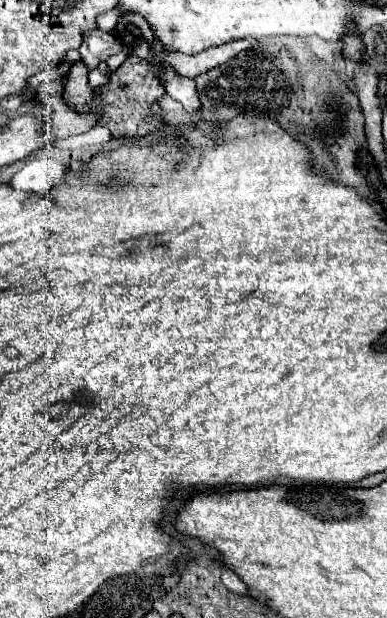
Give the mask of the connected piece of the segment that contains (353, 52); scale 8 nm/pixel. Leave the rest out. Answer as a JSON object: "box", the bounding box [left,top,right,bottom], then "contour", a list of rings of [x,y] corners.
{"box":[343,35,363,61],"contour":[[[347,35],[343,39],[343,43],[345,43],[343,53],[349,61],[363,61],[363,43],[361,43],[359,35]]]}

